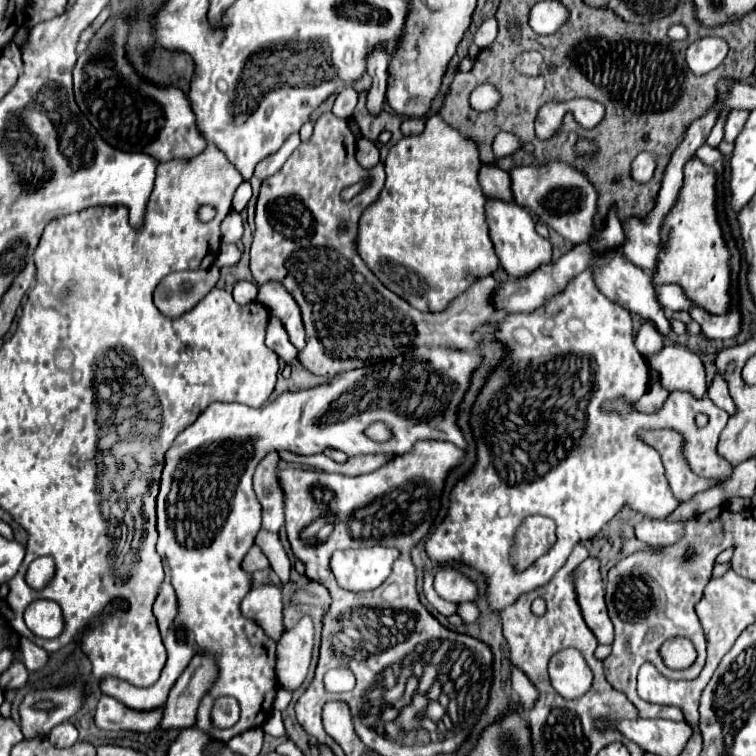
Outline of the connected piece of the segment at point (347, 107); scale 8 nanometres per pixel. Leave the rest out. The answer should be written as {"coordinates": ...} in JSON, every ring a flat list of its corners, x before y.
{"coordinates":[[345,87,345,89,337,95,337,99,335,99,333,113,335,113,335,115,339,115,341,119,349,119,349,117,353,115,353,111,355,111,357,99,359,99,357,91,355,91,353,87]]}

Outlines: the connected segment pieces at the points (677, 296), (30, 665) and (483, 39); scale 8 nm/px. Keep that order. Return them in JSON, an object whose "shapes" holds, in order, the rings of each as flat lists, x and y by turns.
{"shapes":[[[663,285,659,289,659,303,665,307,665,311,681,311,681,309,691,309,693,303,687,299,683,287,679,289,677,285]],[[21,637,21,643,19,643,19,649,23,653,23,663,27,669,35,671,35,669,43,669,47,659,49,659,49,653,41,647,37,647,35,643,31,643,29,639]],[[495,17,487,19,487,21,477,29,477,33,475,33,475,45,481,47,481,49,489,47,489,45,495,41,495,37,497,37,497,29,499,29,497,19,495,19]]]}

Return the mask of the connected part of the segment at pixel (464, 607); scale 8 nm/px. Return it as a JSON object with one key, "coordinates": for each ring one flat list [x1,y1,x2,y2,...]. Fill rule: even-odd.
{"coordinates":[[464,602,458,605,456,614,459,615,464,624,475,622,479,617,479,610,472,602]]}

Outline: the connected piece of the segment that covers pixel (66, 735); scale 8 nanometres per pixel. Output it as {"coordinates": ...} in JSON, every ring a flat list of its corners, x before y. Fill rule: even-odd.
{"coordinates":[[63,723,63,725,57,725,51,735,49,735,49,741,55,745,55,747,65,748,69,745,73,745,77,741,77,729,73,723]]}

